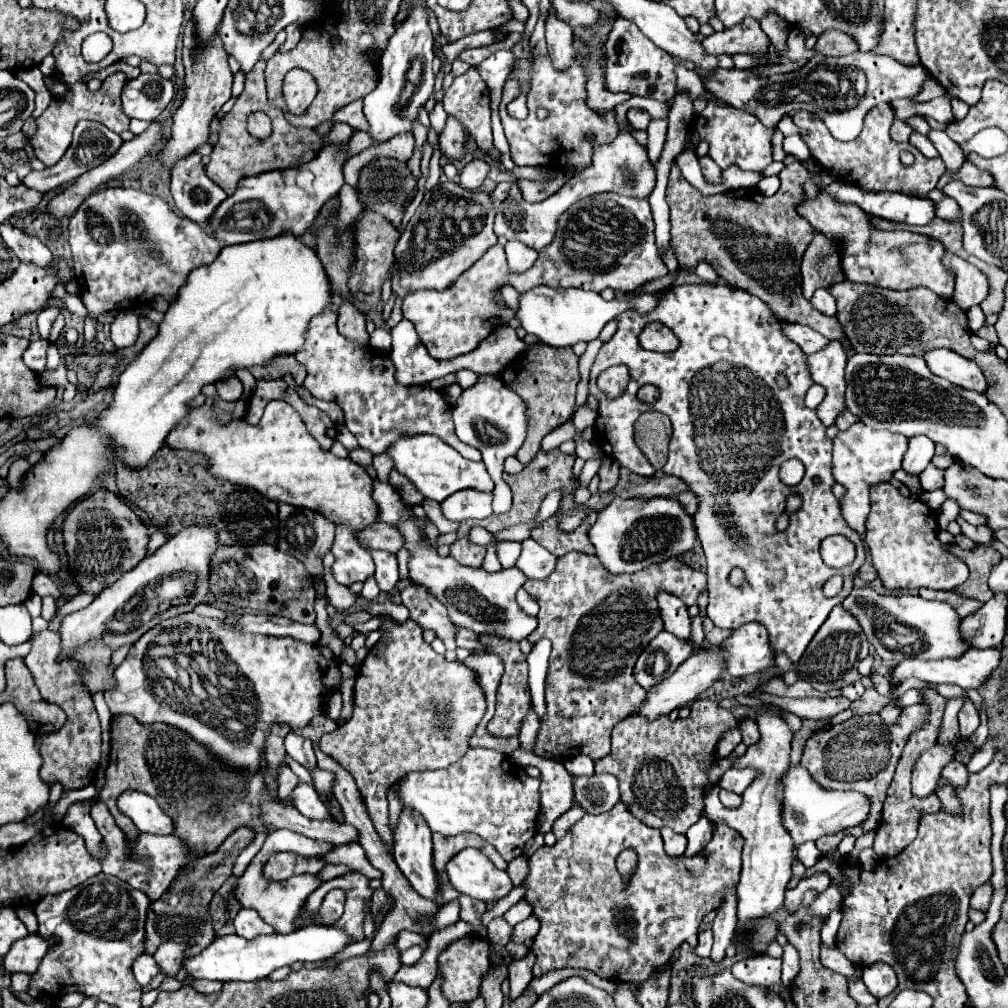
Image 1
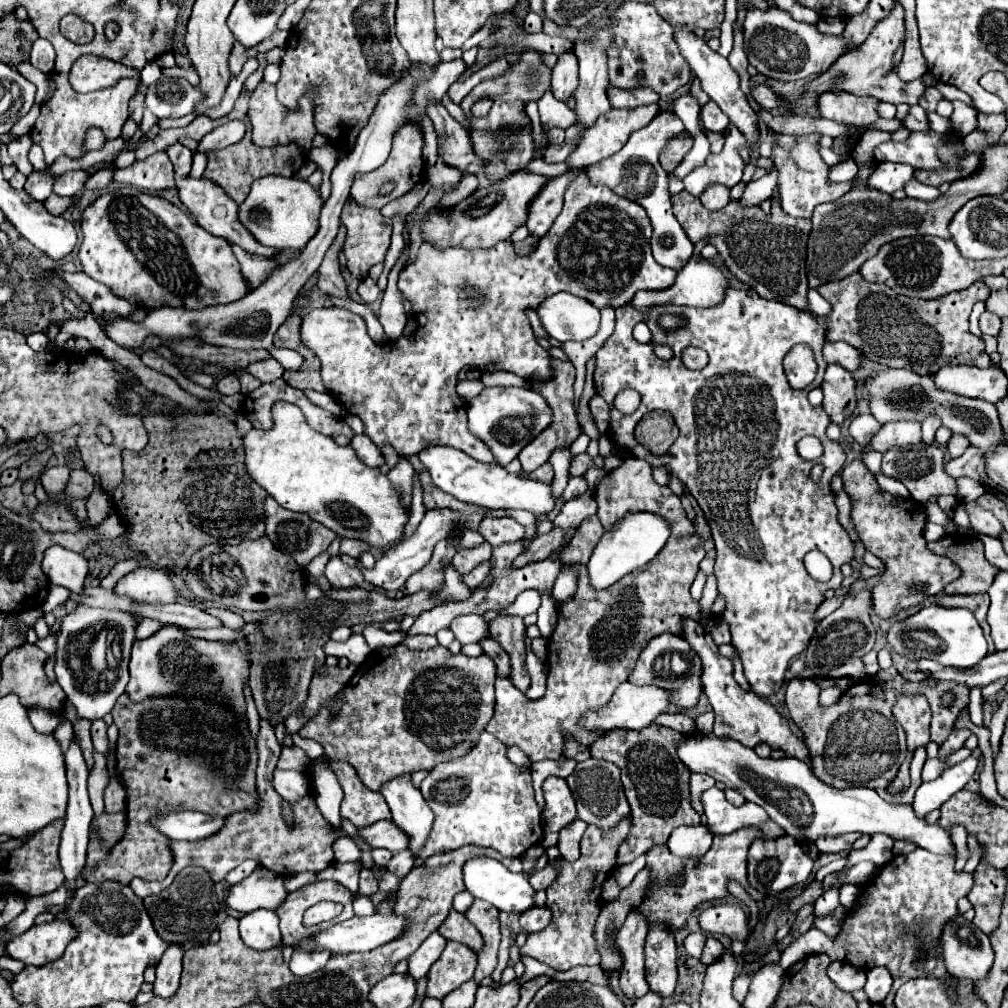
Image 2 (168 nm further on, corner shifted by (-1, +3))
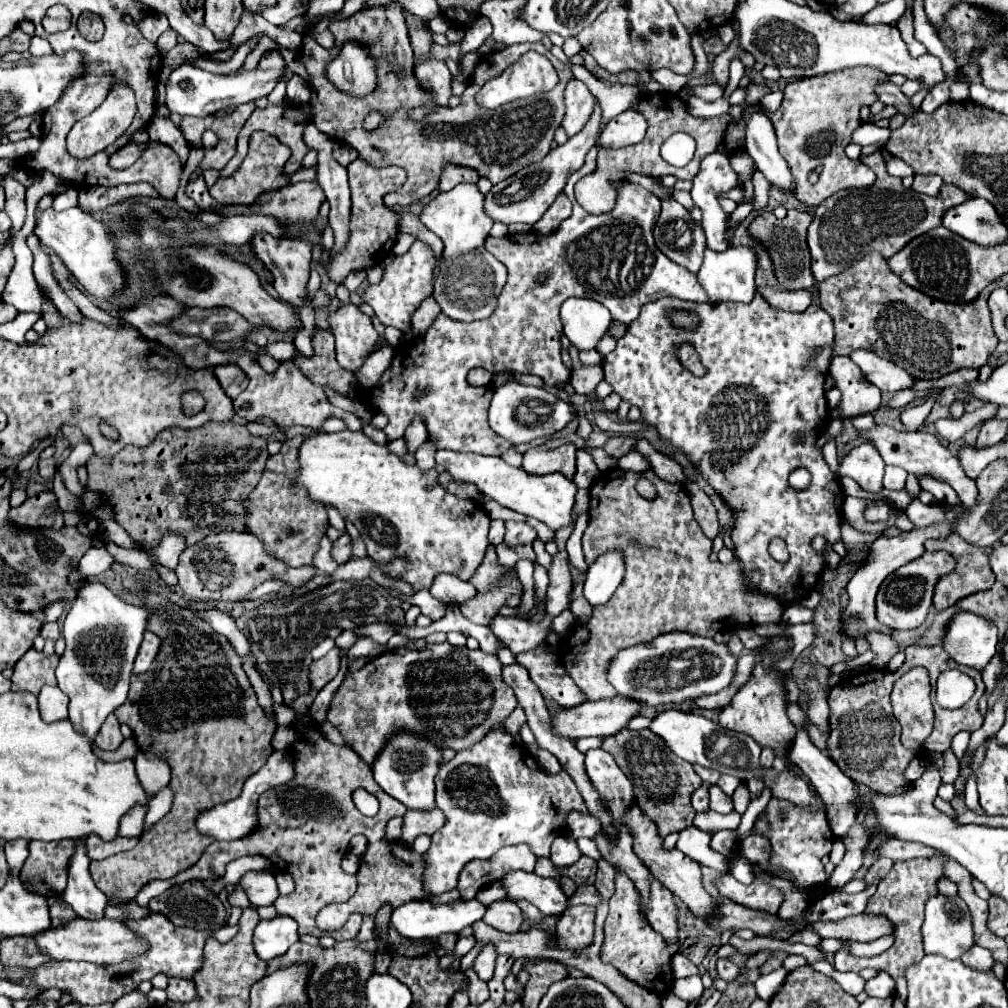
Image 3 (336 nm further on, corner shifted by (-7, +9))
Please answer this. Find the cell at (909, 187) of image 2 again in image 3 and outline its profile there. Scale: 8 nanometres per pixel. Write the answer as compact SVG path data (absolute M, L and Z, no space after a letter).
M891 158L889 164L887 164L887 170L891 176L899 176L899 178L905 178L905 176L915 176L915 170L911 166L907 166L903 160L899 158Z

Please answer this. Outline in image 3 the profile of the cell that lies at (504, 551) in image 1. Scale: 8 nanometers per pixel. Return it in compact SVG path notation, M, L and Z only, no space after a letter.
M577 450L577 472L575 472L575 476L573 476L575 486L589 490L591 484L595 482L595 478L597 478L599 474L601 474L601 472L599 472L599 468L595 466L591 454L585 452L585 450Z

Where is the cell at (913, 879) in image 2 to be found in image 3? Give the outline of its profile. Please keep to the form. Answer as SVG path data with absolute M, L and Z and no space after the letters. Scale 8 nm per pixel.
M931 856L931 858L913 858L913 860L905 860L905 862L895 862L891 872L879 882L877 892L869 898L865 914L873 914L873 916L885 916L887 920L893 922L893 938L895 944L885 950L883 954L877 956L869 956L869 958L861 958L861 956L853 956L847 952L847 948L841 948L835 952L835 968L841 972L859 973L865 968L873 968L877 971L885 970L893 976L895 984L897 984L897 996L905 1002L907 998L907 984L905 984L905 970L913 964L917 964L925 952L923 952L923 938L921 938L921 924L923 924L923 910L925 910L925 902L931 896L937 896L937 884L941 878L945 878L943 872L943 858L941 856Z

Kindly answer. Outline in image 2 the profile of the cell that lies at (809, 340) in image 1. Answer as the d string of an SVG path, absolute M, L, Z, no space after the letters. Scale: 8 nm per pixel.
M825 342L825 360L841 364L847 372L855 372L861 366L861 352L845 342Z

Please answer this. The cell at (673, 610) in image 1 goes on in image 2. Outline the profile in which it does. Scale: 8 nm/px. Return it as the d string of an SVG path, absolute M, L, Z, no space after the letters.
M685 620L683 622L683 638L691 644L691 648L701 656L703 662L703 686L705 694L709 698L709 704L713 706L715 712L715 726L713 734L719 738L733 738L741 742L747 748L755 748L757 744L765 742L769 744L771 750L781 750L783 756L797 756L799 760L805 760L805 764L811 766L811 756L805 746L805 742L791 732L789 722L765 700L759 696L745 692L733 678L733 666L731 660L721 656L717 650L717 644L713 642L711 636L697 624L695 620Z

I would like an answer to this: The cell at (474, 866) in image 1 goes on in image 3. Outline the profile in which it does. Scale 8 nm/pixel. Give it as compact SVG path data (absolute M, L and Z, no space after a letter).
M511 870L499 878L501 888L513 902L527 900L547 916L559 916L567 908L567 896L555 878L541 878L533 872Z

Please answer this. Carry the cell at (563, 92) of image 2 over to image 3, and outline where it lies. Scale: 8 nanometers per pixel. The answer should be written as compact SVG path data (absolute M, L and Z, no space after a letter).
M571 78L565 86L565 118L561 122L567 136L573 136L583 128L583 122L587 122L587 118L591 116L593 104L595 98L589 88L581 80Z

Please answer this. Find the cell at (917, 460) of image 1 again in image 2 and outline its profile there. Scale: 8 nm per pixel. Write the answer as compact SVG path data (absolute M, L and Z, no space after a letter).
M927 416L923 420L923 442L931 444L935 440L935 432L941 426L941 420L937 420L937 416Z

